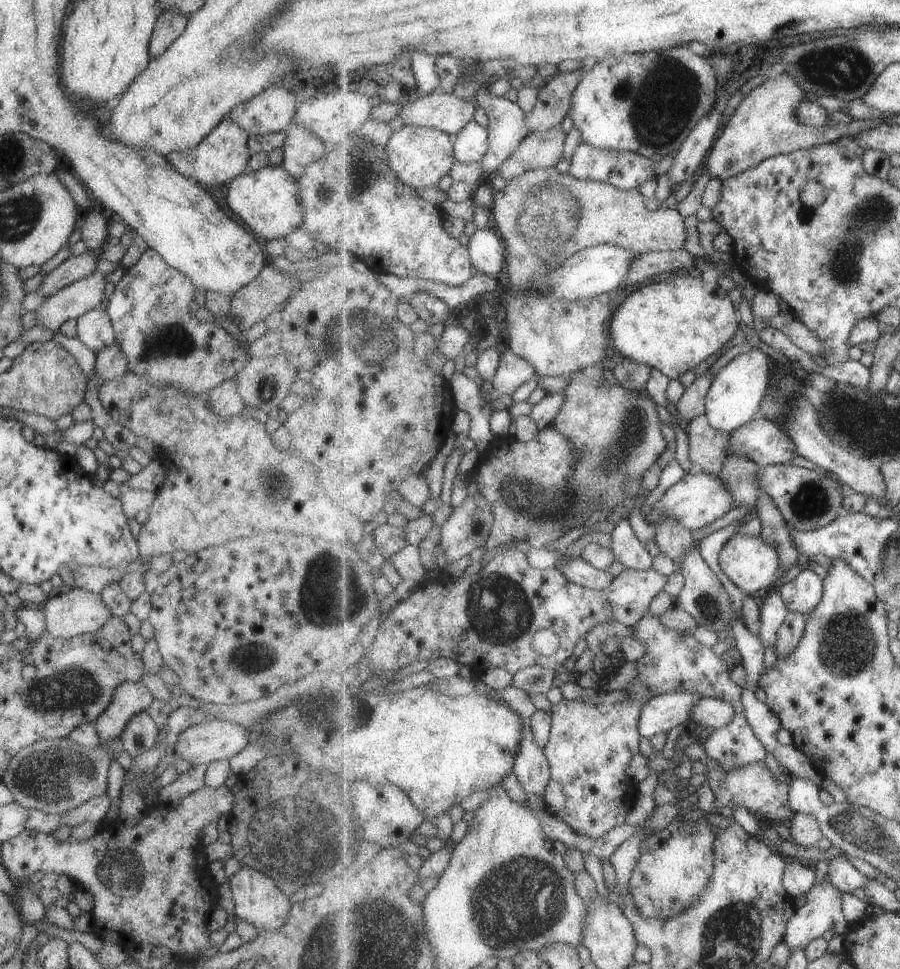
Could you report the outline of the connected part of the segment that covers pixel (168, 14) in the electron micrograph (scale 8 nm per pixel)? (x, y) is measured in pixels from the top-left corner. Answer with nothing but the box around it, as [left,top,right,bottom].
[149,8,189,56]

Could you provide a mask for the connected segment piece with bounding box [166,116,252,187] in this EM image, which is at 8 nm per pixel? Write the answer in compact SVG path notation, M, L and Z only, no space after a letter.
M226 116L199 145L178 152L170 152L166 157L174 169L185 177L194 179L198 184L204 187L218 186L218 184L224 186L235 176L248 172L247 166L252 153L247 143L249 135L247 130L236 124L230 116Z

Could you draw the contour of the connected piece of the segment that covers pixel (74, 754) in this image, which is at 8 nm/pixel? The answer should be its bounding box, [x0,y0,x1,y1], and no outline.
[1,737,110,815]

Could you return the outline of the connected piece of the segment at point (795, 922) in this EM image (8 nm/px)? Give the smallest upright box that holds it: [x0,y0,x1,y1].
[784,877,852,951]

